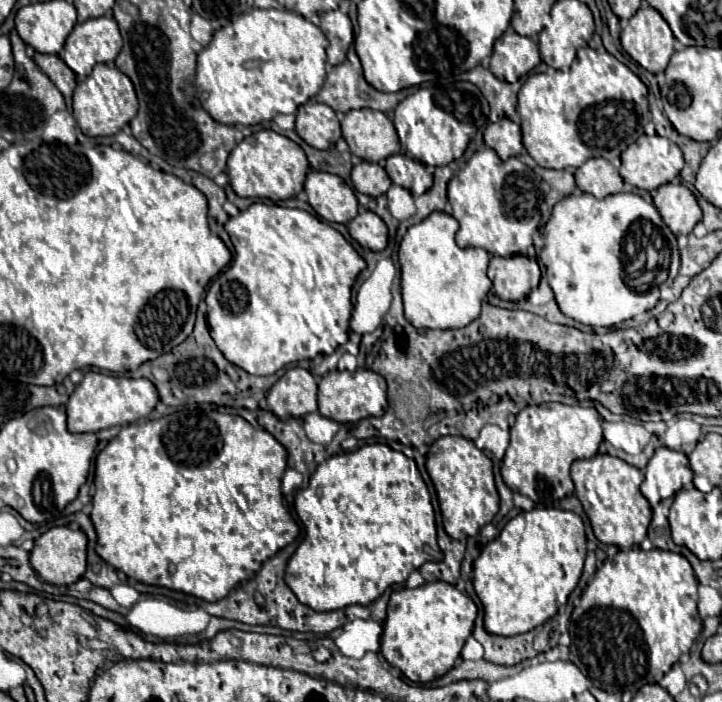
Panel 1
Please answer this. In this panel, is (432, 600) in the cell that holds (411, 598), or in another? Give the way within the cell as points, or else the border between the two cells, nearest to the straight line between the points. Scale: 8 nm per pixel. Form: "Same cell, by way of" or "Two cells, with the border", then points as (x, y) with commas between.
Same cell, by way of (421, 599)

